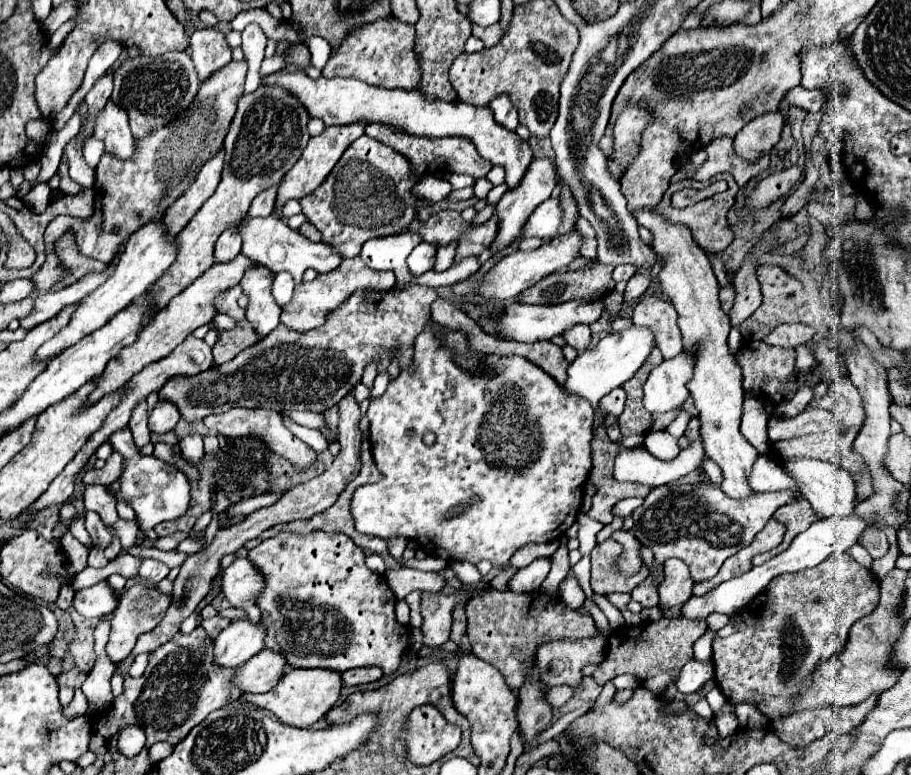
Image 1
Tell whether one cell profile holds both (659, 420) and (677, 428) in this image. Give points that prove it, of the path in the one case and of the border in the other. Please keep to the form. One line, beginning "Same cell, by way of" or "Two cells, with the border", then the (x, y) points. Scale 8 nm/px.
Two cells, with the border (667, 430), (667, 428), (670, 426), (670, 423), (672, 423), (672, 421), (676, 417), (678, 417), (678, 415), (683, 410)

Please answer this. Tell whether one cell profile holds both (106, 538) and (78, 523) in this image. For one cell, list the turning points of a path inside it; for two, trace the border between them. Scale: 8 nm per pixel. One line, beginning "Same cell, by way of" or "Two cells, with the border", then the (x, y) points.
Two cells, with the border (84, 518), (85, 529), (87, 530), (87, 533), (89, 533), (91, 541), (93, 543), (92, 547)

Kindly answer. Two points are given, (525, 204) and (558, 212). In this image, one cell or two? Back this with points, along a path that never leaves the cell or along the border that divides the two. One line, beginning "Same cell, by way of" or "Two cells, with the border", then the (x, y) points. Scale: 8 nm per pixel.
Two cells, with the border (521, 237), (528, 217), (530, 217), (540, 203), (551, 197)

